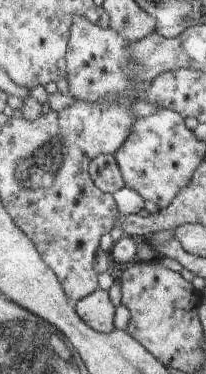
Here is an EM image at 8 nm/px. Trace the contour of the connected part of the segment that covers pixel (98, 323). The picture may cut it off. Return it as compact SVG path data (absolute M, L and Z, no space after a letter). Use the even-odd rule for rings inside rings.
M103 289L88 294L73 304L78 314L96 331L110 333L113 330L113 312L115 306L109 300L109 292Z

